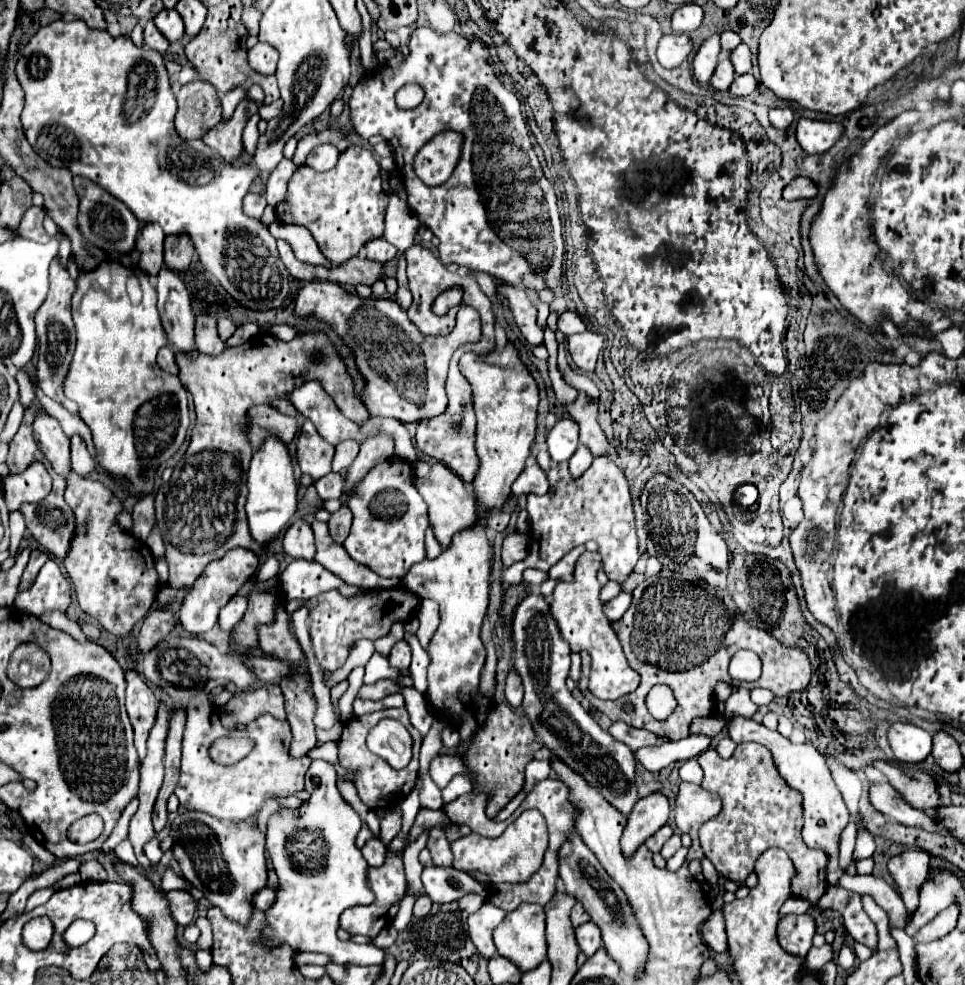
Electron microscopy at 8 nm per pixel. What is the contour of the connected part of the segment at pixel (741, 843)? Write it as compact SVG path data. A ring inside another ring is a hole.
M741 743L741 745L737 745L735 753L729 759L721 759L715 749L707 749L705 753L701 753L697 757L697 761L705 771L703 789L717 791L717 795L723 801L721 813L717 817L705 821L699 829L703 853L715 865L719 875L725 875L725 877L731 875L731 881L743 883L745 877L753 871L753 865L759 859L759 855L763 851L767 851L769 847L779 847L779 849L787 851L789 859L793 861L795 871L797 871L797 875L793 877L793 883L791 883L793 895L811 901L815 907L817 899L825 893L825 887L827 887L827 879L825 879L827 855L823 855L821 849L811 849L803 843L803 839L801 839L801 827L803 827L801 803L803 803L803 797L793 787L787 787L787 783L783 781L779 771L775 771L775 761L771 759L771 751L767 751L767 747L763 747L759 743Z

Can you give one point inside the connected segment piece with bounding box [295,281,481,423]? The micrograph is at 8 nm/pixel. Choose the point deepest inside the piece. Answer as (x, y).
(404, 372)

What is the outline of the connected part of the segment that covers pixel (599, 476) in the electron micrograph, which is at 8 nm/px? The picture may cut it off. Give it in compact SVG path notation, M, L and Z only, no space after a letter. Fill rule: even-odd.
M595 457L591 467L577 479L569 473L569 463L563 461L557 467L547 471L549 493L543 497L529 495L527 497L527 513L531 523L531 545L529 553L521 563L515 563L503 571L503 585L519 583L521 573L527 567L549 571L565 553L573 547L583 545L585 541L595 541L599 545L599 553L603 559L603 569L609 579L623 583L627 575L633 571L637 563L637 529L635 529L635 513L633 499L629 493L629 483L625 473L607 457Z

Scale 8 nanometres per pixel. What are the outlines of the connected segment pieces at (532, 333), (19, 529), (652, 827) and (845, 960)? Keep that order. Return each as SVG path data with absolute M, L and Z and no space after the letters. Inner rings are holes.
M503 285L501 291L505 293L505 297L509 299L513 317L523 333L523 337L533 345L539 347L543 345L543 331L537 325L537 309L533 307L533 303L529 301L527 293L523 287L511 287L511 285Z
M13 511L9 515L9 529L11 529L11 547L9 547L9 551L15 557L17 549L19 549L19 543L23 539L23 533L25 533L25 519L23 519L21 511Z
M649 793L647 797L641 797L633 807L621 837L623 855L631 855L633 851L637 851L637 847L643 845L645 839L649 839L667 823L667 819L669 799L663 793Z
M843 945L837 956L837 964L844 969L850 969L854 966L855 961L856 955L854 951L850 947Z

